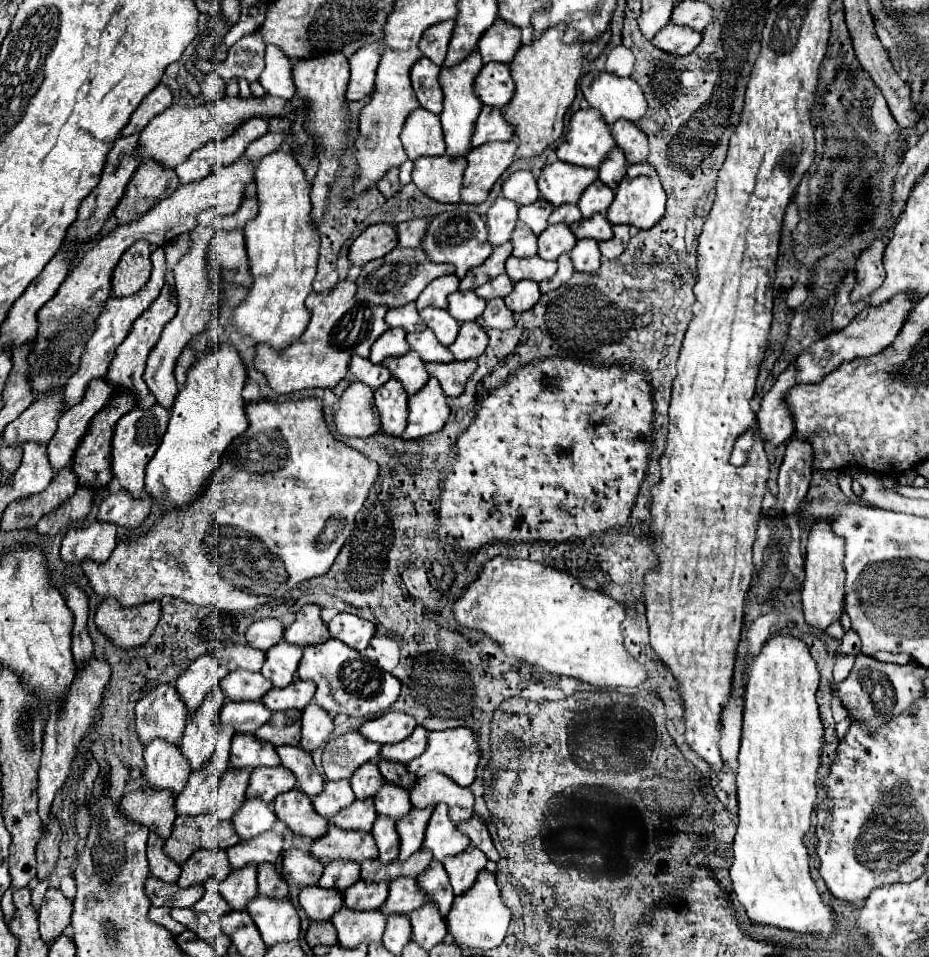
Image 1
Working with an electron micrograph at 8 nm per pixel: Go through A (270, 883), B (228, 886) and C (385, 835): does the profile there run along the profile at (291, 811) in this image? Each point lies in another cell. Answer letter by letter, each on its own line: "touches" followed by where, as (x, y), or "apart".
A: apart
B: apart
C: apart

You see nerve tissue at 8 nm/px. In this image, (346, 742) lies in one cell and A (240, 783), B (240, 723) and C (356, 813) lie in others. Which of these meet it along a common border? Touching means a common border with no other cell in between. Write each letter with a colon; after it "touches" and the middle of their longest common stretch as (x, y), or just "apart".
A: apart
B: apart
C: apart

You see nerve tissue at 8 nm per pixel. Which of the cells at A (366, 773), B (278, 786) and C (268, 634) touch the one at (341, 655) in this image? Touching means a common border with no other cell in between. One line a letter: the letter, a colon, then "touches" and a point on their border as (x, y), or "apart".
A: apart
B: apart
C: apart

